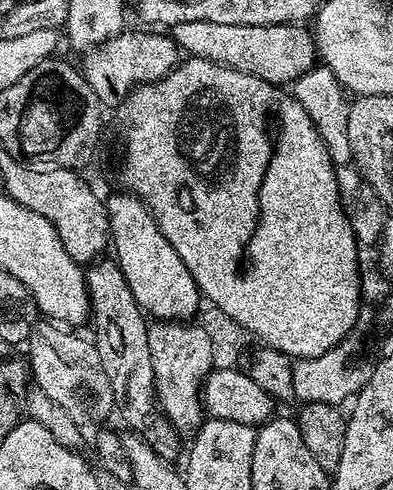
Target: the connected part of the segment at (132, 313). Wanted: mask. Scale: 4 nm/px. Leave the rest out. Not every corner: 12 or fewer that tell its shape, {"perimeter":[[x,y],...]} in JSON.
{"perimeter":[[117,260],[85,269],[117,415],[174,462],[184,440],[158,407],[148,317]]}

